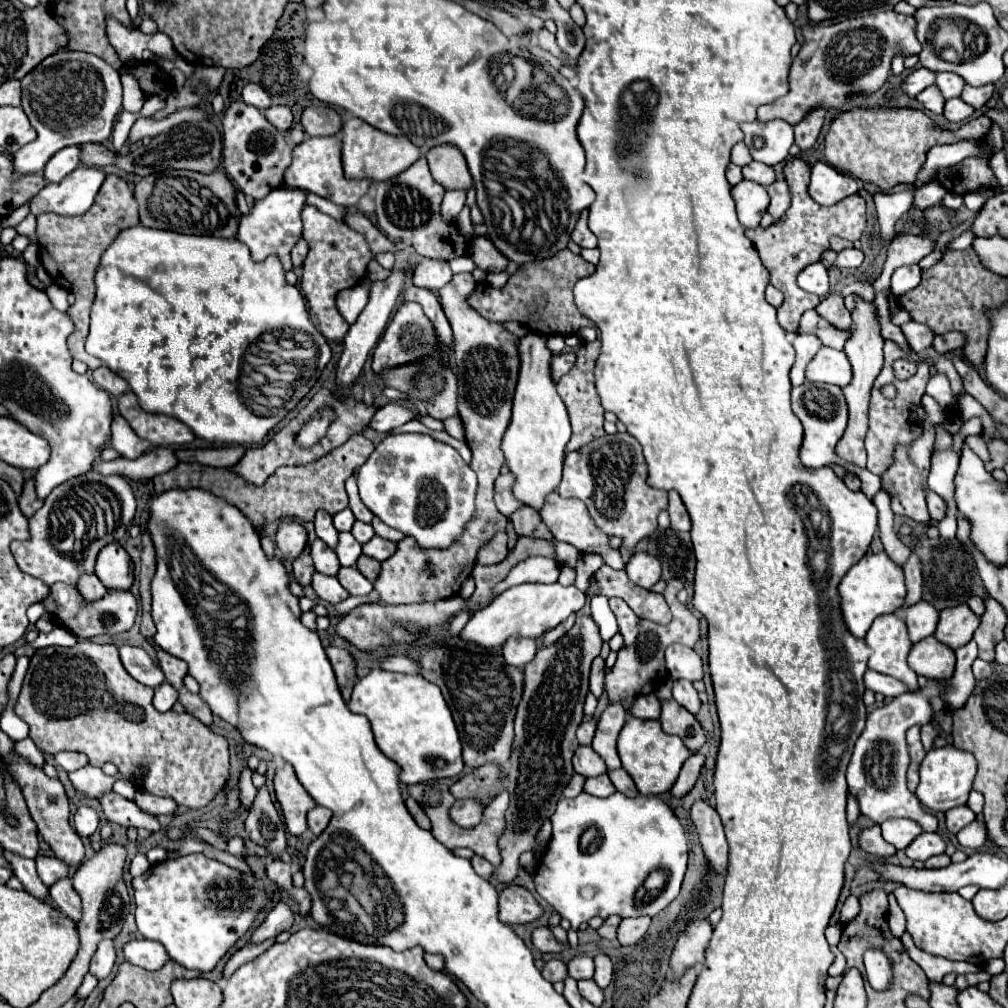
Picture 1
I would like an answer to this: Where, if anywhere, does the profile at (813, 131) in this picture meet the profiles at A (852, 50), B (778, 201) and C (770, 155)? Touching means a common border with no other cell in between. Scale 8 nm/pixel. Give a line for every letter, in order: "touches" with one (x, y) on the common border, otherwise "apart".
A: touches (808, 114)
B: apart
C: touches (793, 134)

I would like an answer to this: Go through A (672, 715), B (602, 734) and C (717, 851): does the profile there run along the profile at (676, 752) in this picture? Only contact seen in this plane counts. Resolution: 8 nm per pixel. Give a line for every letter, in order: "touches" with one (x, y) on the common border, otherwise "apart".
A: touches (674, 734)
B: touches (616, 743)
C: apart

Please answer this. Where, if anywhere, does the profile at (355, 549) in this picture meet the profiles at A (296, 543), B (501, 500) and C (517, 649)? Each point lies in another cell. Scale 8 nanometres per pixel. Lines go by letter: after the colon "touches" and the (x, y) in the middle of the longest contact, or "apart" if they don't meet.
A: apart
B: apart
C: apart

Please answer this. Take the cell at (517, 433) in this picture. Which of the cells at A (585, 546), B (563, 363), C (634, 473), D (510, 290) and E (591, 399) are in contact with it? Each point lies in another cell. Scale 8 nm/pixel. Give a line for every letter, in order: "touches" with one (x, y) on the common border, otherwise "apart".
A: touches (545, 499)
B: touches (550, 370)
C: touches (562, 471)
D: touches (538, 333)
E: touches (567, 414)

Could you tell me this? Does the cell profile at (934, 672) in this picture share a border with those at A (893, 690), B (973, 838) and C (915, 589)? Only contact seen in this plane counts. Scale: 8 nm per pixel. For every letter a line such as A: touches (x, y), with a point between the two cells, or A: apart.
A: apart
B: apart
C: apart

